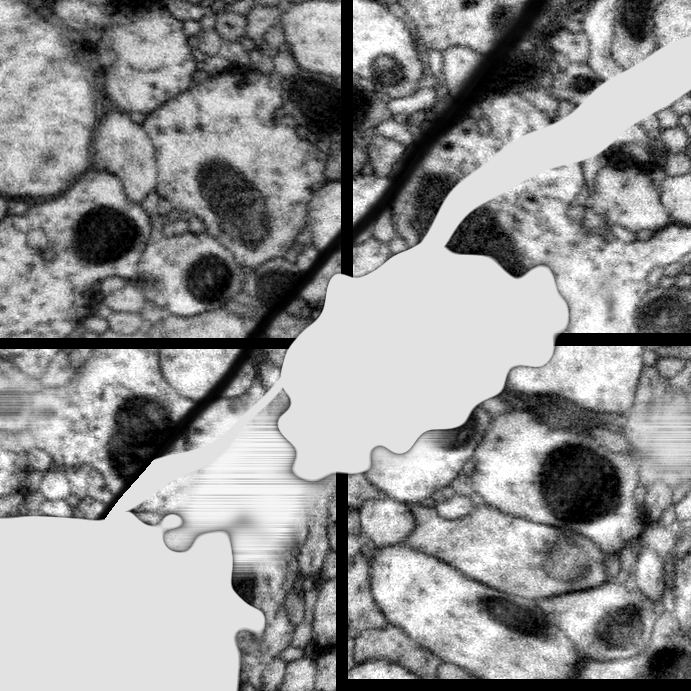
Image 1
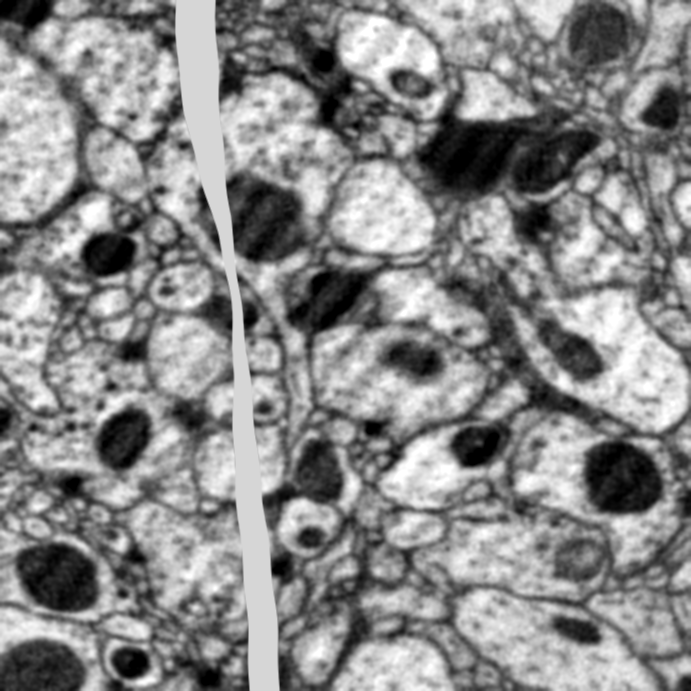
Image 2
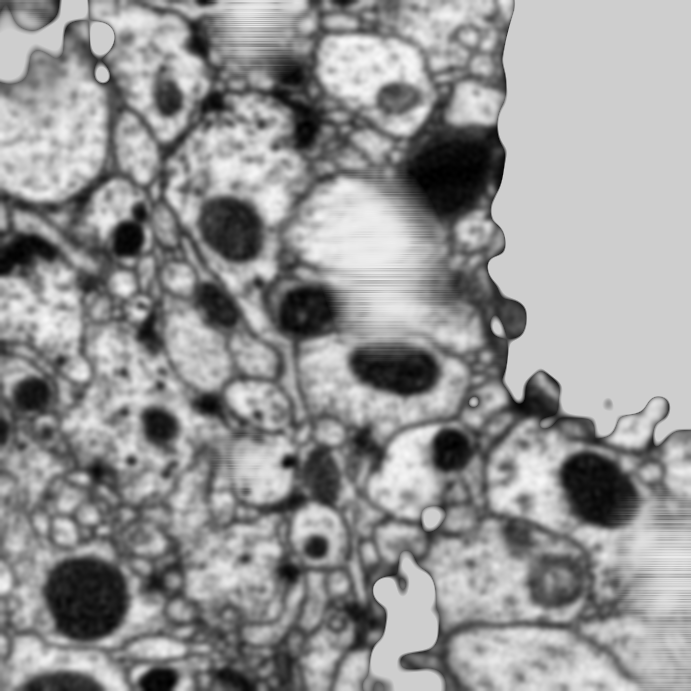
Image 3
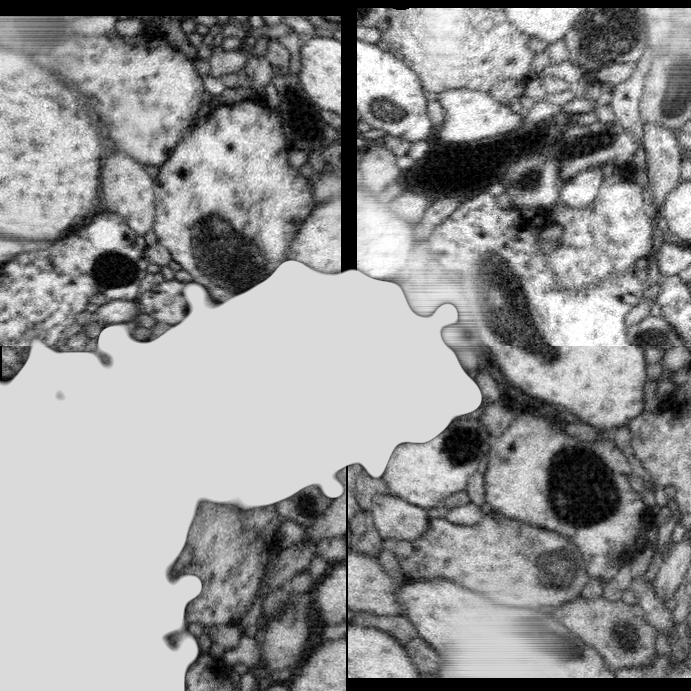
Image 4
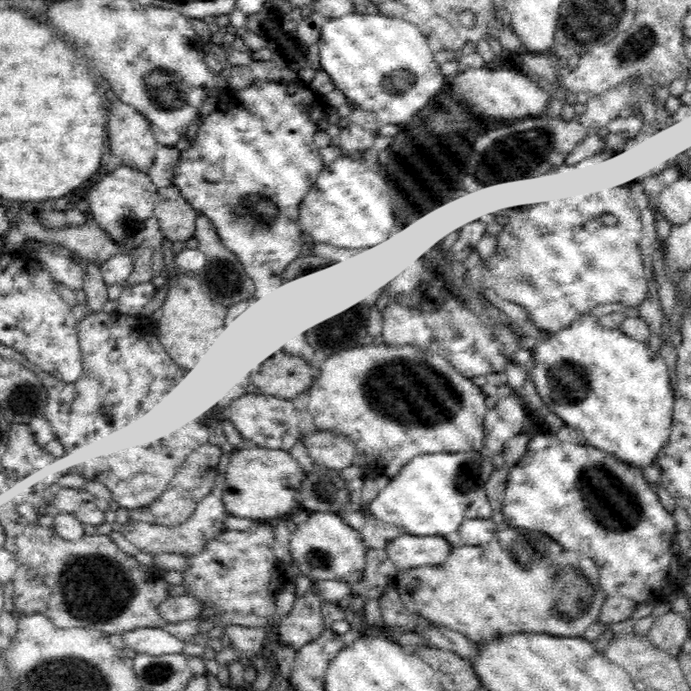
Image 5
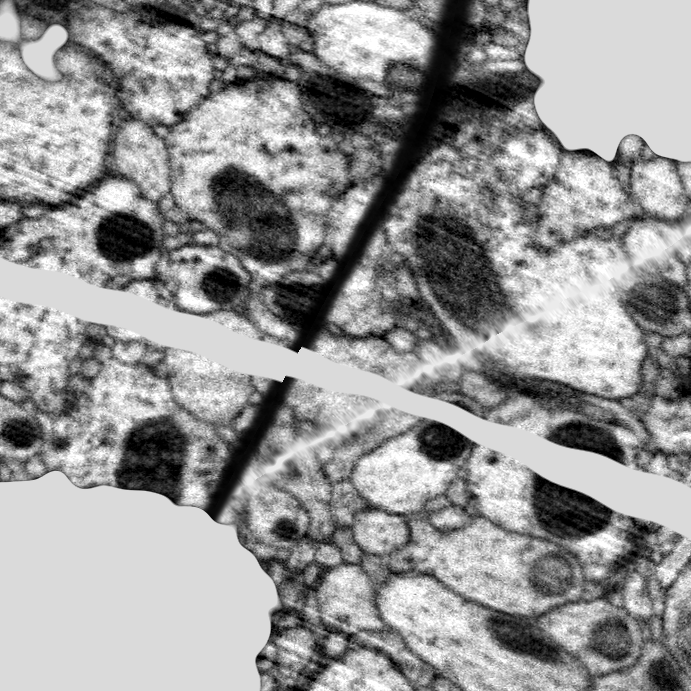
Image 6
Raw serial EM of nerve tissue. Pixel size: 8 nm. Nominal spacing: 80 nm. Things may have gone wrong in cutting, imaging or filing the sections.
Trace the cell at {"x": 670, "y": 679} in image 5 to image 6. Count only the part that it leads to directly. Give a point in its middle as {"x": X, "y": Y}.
{"x": 604, "y": 638}

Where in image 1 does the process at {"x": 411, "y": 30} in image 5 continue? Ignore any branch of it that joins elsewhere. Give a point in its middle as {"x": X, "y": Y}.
{"x": 360, "y": 36}

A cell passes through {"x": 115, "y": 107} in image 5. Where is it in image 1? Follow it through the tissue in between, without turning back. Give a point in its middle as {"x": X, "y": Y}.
{"x": 126, "y": 149}

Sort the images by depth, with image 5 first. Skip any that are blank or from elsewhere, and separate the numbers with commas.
5, 3, 2, 4, 6, 1

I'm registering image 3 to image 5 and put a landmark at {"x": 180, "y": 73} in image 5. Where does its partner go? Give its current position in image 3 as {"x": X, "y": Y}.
{"x": 182, "y": 77}

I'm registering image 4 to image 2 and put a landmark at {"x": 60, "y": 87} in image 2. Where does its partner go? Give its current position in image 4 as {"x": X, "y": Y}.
{"x": 82, "y": 106}

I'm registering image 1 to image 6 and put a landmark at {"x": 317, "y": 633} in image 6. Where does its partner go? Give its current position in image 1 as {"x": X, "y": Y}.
{"x": 321, "y": 656}

